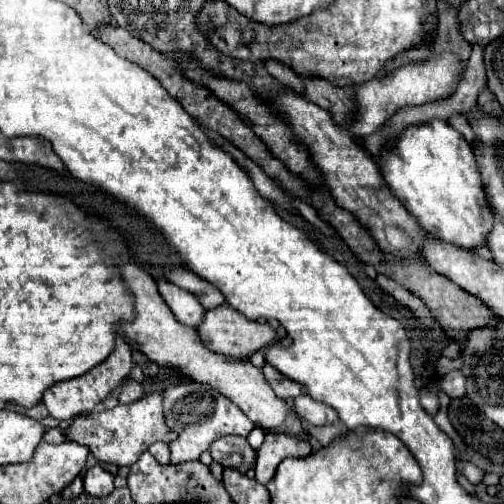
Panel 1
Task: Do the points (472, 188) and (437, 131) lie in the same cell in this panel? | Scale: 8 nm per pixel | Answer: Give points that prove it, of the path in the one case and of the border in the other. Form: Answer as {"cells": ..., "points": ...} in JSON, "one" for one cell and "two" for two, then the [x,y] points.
{"cells":"one","points":[[465,189]]}

